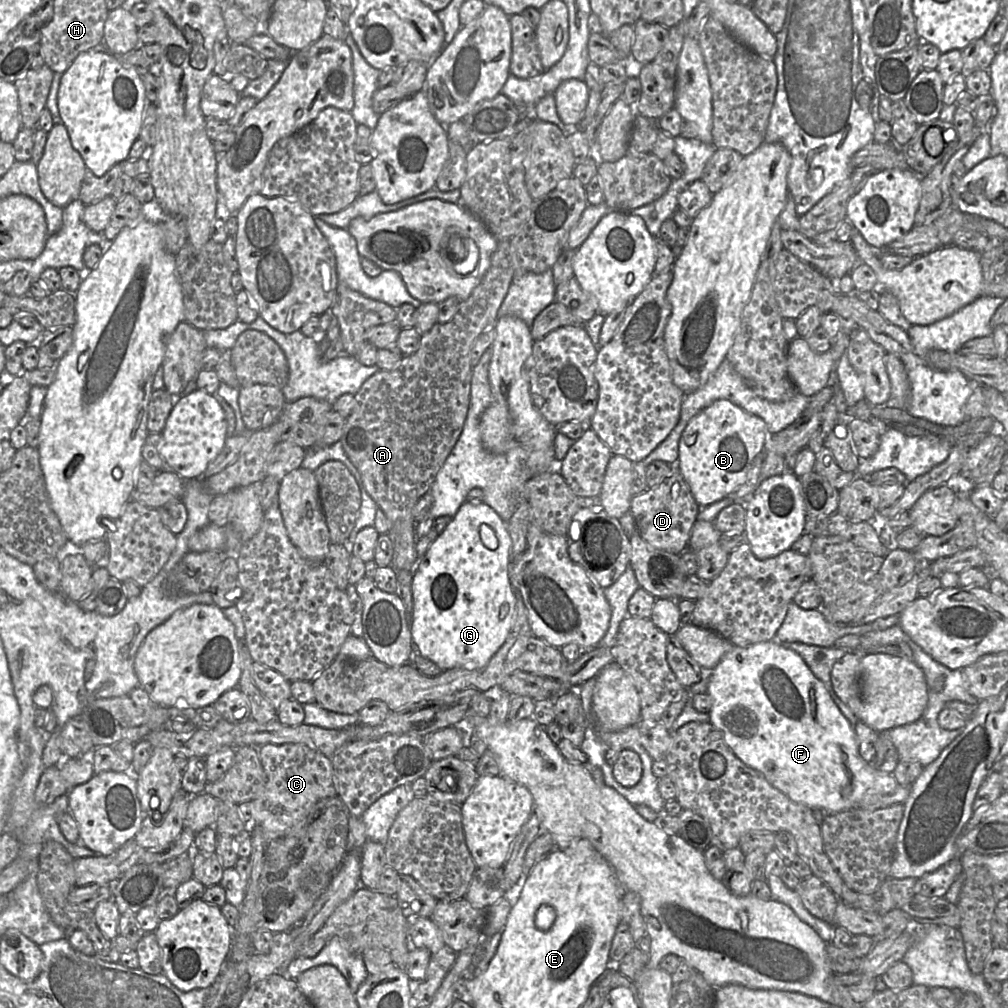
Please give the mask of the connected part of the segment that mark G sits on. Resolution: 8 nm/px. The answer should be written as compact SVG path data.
M466 501L452 518L448 527L439 535L435 543L427 553L417 561L417 569L412 582L412 594L414 601L413 621L411 623L411 635L415 653L434 662L443 671L454 668L473 670L485 666L490 659L504 645L509 634L513 631L516 619L517 596L509 578L509 566L512 562L512 539L508 530L508 524L499 514L486 503L473 503Z

